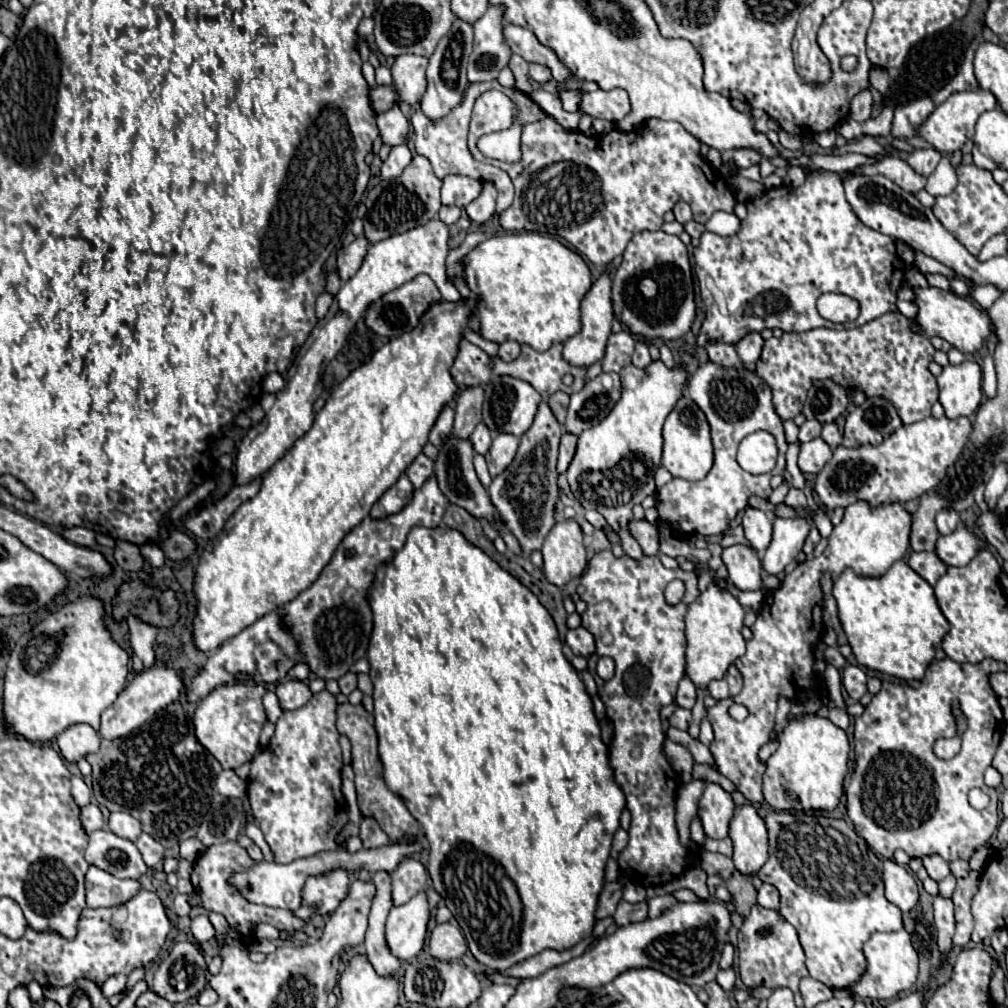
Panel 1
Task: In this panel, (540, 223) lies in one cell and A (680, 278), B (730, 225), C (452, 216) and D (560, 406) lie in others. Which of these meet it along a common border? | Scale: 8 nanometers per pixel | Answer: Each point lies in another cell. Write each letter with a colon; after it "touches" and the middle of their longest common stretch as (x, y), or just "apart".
A: touches (635, 234)
B: touches (717, 211)
C: apart
D: apart

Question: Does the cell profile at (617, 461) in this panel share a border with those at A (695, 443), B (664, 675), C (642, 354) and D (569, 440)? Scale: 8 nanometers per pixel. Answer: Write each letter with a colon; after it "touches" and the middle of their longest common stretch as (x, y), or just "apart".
A: touches (663, 425)
B: touches (633, 557)
C: touches (641, 367)
D: touches (573, 456)

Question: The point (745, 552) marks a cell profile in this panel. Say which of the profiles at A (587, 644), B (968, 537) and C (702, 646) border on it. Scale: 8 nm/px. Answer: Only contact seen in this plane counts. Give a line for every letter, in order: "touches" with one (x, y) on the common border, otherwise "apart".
A: apart
B: apart
C: touches (728, 572)

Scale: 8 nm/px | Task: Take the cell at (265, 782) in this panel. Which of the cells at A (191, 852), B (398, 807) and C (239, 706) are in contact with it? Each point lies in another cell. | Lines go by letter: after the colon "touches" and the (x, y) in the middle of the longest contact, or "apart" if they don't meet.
A: apart
B: touches (336, 720)
C: touches (254, 754)

